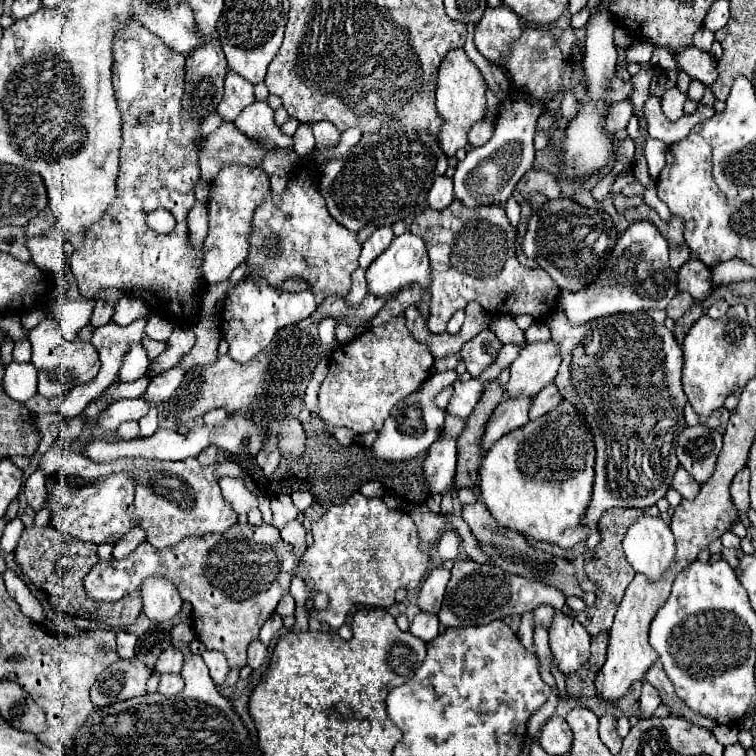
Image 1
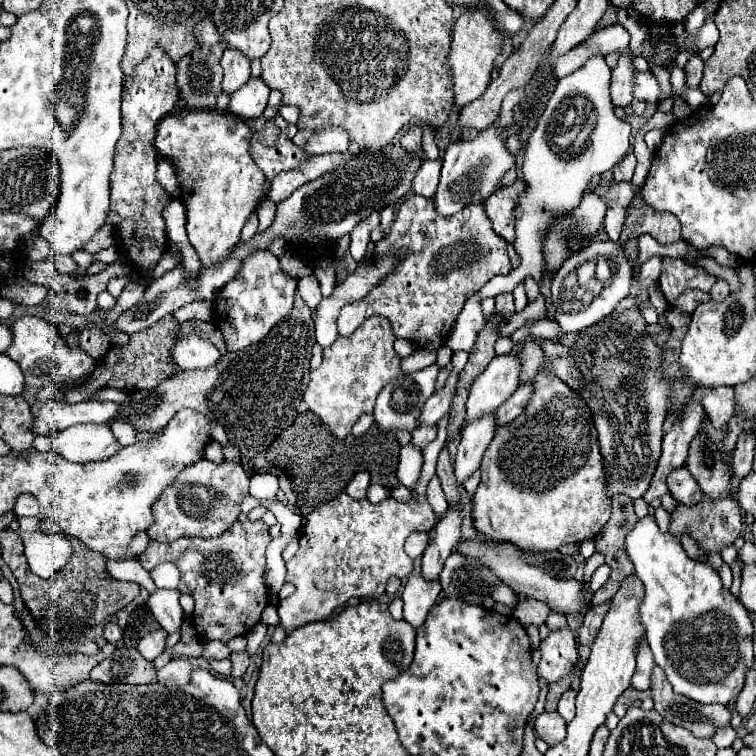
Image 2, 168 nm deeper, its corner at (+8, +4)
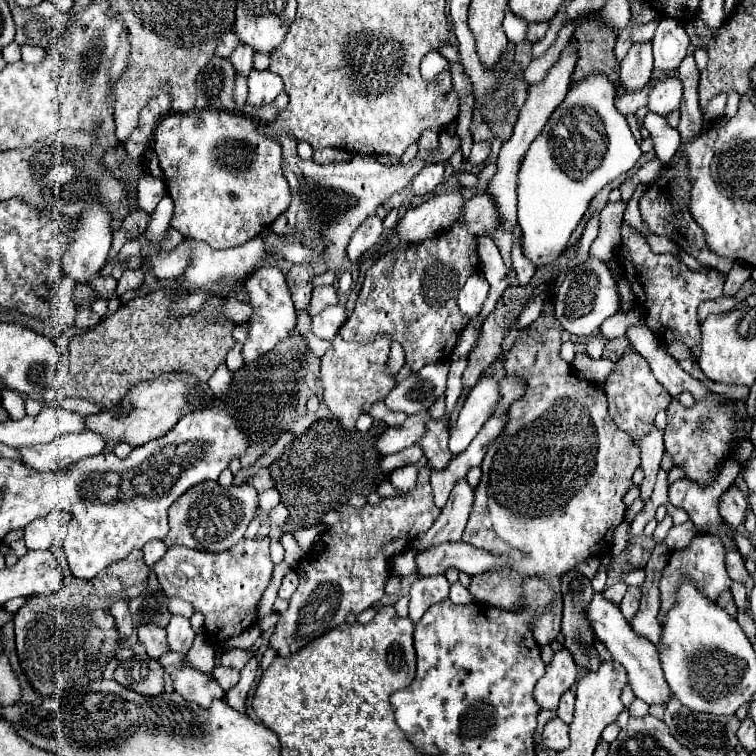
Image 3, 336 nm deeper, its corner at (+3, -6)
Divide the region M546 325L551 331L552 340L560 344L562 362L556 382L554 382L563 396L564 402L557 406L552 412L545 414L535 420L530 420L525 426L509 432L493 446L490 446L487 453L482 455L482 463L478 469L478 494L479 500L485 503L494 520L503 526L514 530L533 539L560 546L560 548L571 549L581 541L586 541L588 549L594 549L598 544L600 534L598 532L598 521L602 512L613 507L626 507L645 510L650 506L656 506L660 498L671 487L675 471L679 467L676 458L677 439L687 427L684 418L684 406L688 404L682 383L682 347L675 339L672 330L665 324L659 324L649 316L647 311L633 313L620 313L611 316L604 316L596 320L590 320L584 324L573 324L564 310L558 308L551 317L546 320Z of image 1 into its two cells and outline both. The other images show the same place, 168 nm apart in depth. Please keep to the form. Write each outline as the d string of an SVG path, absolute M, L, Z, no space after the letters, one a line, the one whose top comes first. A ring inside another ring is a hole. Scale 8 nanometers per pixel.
M558 308L551 317L546 320L546 325L551 331L552 340L560 344L560 352L562 362L560 364L559 373L557 374L556 382L554 382L563 396L564 400L568 400L573 407L577 409L578 414L587 421L590 426L591 433L593 433L593 440L596 450L595 464L594 464L594 482L592 487L592 496L590 496L587 509L582 516L582 525L586 529L586 546L588 549L594 549L598 544L600 534L598 532L598 521L602 512L613 507L626 507L645 510L650 506L656 506L660 498L665 497L665 493L671 487L671 482L675 471L679 467L679 461L676 458L676 444L677 439L687 427L684 418L684 406L688 404L687 395L685 394L682 383L682 364L683 353L682 347L675 339L672 330L669 330L665 324L659 324L649 316L647 311L639 311L633 313L620 313L611 316L604 316L596 320L590 320L584 324L573 324L569 321L569 317L564 310Z
M564 400L552 412L501 437L482 455L479 500L500 526L571 549L586 541L582 516L592 496L595 457L590 426L573 404Z

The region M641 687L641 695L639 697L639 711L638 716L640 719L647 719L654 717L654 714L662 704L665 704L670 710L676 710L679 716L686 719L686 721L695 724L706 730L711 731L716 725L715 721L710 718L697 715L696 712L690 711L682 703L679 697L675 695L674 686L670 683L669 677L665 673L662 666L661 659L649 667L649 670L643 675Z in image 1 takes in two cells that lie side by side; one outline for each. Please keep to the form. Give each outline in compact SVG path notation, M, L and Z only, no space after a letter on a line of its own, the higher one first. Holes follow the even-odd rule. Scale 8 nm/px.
M661 659L656 660L649 667L649 670L643 675L642 682L652 684L660 693L662 704L665 704L670 710L676 710L679 716L682 716L682 718L691 722L691 724L706 728L709 731L716 725L715 721L710 720L710 718L702 717L701 715L697 715L696 712L690 711L685 703L682 703L680 698L675 695L674 686L670 683L669 677L665 673Z
M645 682L641 687L641 695L639 697L639 711L640 719L647 719L654 717L654 714L659 707L662 707L661 696L658 690Z

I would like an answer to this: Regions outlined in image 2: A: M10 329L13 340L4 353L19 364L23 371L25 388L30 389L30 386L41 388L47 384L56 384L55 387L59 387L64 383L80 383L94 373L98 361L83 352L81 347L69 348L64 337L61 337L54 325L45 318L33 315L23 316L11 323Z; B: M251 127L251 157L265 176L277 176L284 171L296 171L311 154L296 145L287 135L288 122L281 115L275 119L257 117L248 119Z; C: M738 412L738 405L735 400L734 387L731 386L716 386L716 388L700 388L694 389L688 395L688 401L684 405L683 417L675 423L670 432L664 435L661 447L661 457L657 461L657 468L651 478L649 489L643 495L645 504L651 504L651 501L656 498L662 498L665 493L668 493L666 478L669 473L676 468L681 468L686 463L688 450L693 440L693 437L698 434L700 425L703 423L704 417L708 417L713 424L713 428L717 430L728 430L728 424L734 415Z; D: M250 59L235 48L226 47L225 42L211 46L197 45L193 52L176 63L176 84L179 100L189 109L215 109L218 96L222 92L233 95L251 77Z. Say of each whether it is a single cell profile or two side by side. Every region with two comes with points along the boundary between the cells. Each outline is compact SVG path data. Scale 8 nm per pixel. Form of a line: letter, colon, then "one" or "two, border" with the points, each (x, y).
A: one
B: one
C: two, border (693, 392), (693, 398), (702, 407), (706, 415)
D: two, border (226, 47), (222, 51), (219, 61), (223, 73), (221, 81), (221, 89), (223, 91)

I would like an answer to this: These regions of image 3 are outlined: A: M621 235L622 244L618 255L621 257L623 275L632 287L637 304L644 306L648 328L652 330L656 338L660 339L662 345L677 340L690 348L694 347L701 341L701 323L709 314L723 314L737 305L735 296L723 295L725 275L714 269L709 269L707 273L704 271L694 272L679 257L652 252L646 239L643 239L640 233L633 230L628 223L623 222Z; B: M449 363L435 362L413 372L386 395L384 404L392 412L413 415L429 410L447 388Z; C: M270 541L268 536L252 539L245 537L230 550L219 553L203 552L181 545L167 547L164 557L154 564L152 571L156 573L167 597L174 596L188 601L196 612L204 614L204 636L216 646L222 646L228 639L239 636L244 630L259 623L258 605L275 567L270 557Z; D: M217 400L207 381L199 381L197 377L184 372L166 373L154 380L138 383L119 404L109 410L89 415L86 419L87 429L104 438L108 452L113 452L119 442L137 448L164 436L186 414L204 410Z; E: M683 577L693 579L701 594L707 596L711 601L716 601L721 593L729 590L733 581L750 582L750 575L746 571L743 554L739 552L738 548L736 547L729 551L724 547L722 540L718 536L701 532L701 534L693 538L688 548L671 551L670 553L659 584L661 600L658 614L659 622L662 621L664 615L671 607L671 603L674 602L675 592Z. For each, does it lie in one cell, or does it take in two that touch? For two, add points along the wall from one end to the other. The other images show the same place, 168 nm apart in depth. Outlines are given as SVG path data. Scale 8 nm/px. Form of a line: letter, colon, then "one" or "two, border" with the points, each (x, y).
A: two, border (722, 295), (714, 299), (704, 300), (697, 306), (696, 316), (700, 323)
B: one
C: one
D: one
E: two, border (726, 549), (724, 551), (724, 567), (732, 581)

